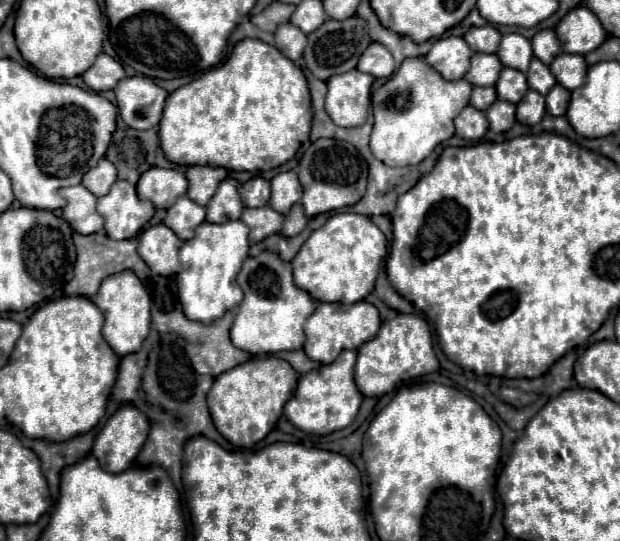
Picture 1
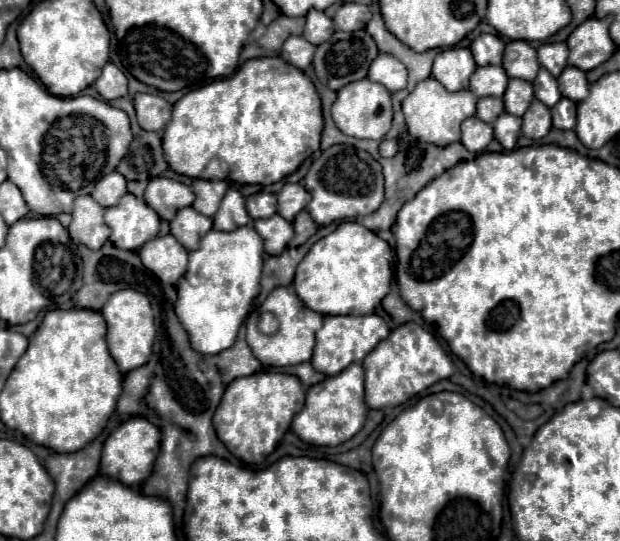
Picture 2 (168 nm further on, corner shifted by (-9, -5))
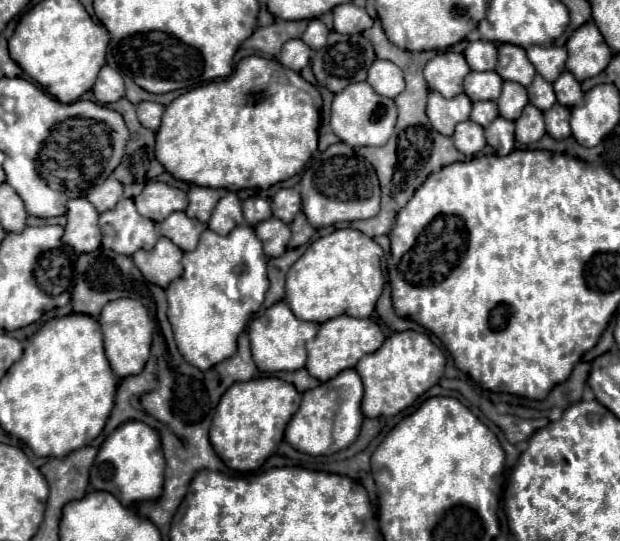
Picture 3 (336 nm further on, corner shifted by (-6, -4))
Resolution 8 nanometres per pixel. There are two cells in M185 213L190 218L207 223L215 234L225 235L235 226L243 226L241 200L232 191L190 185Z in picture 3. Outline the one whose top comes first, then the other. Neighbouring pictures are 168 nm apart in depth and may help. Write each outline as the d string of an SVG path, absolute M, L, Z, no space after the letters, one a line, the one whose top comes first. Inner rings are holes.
M190 185L189 189L185 213L190 218L196 218L200 222L208 223L214 207L218 205L224 195L224 190L196 185Z
M232 191L224 192L218 205L214 207L207 227L215 234L225 235L230 233L235 226L243 226L244 224L245 219L240 198Z

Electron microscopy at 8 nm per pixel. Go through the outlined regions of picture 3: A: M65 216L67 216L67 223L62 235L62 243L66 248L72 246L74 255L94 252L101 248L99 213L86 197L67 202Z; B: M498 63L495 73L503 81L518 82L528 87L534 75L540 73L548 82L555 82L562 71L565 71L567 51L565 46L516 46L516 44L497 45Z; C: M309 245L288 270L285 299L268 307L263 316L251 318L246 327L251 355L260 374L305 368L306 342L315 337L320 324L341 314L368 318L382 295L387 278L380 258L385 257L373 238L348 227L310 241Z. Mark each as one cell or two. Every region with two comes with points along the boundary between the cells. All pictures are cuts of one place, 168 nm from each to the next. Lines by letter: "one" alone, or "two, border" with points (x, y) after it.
A: one
B: two, border (526, 48), (526, 57), (533, 65), (536, 73)
C: two, border (285, 299), (284, 301), (289, 309), (297, 317), (308, 321), (316, 321), (319, 324)

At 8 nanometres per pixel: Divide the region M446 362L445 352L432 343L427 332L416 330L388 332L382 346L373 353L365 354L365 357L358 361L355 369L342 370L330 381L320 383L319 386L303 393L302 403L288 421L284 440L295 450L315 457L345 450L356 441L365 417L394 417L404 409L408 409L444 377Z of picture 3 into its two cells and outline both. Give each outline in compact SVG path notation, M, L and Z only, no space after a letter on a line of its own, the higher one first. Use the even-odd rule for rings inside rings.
M388 332L382 346L373 353L365 354L355 366L363 382L362 413L367 418L386 418L408 409L444 377L446 362L445 352L432 343L427 332Z
M352 368L342 370L330 381L306 390L298 410L288 421L284 440L295 450L315 457L345 450L356 441L365 419L361 410L363 393L362 379Z

